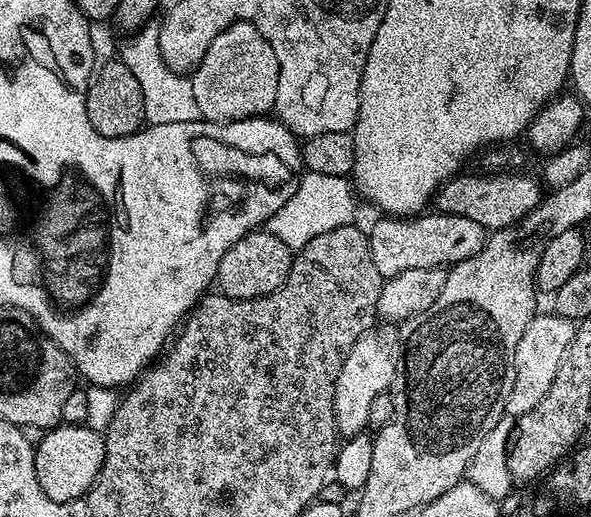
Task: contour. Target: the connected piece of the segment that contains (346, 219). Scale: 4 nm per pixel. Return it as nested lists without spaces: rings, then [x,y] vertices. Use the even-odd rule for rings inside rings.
[[[306,171],[297,181],[297,189],[283,208],[267,221],[267,231],[279,238],[288,248],[300,250],[319,234],[354,223],[359,196],[346,177],[335,174],[315,174]]]

